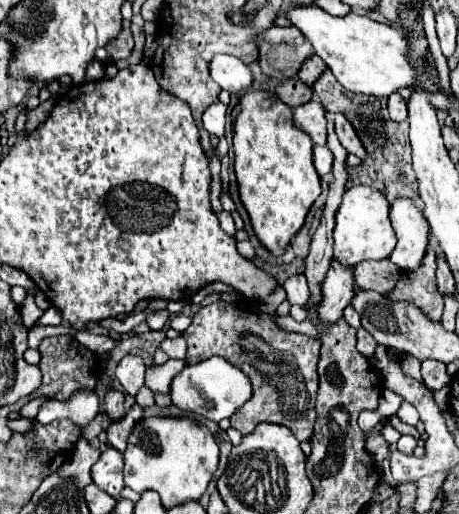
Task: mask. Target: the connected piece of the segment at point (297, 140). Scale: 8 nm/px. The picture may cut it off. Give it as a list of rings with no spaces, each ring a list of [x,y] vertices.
[[[265,89],[247,91],[241,97],[233,131],[235,175],[241,201],[261,243],[273,255],[281,255],[291,237],[301,229],[309,207],[319,197],[319,175],[331,173],[333,153],[321,145],[313,147],[311,137],[295,127],[293,109]]]

